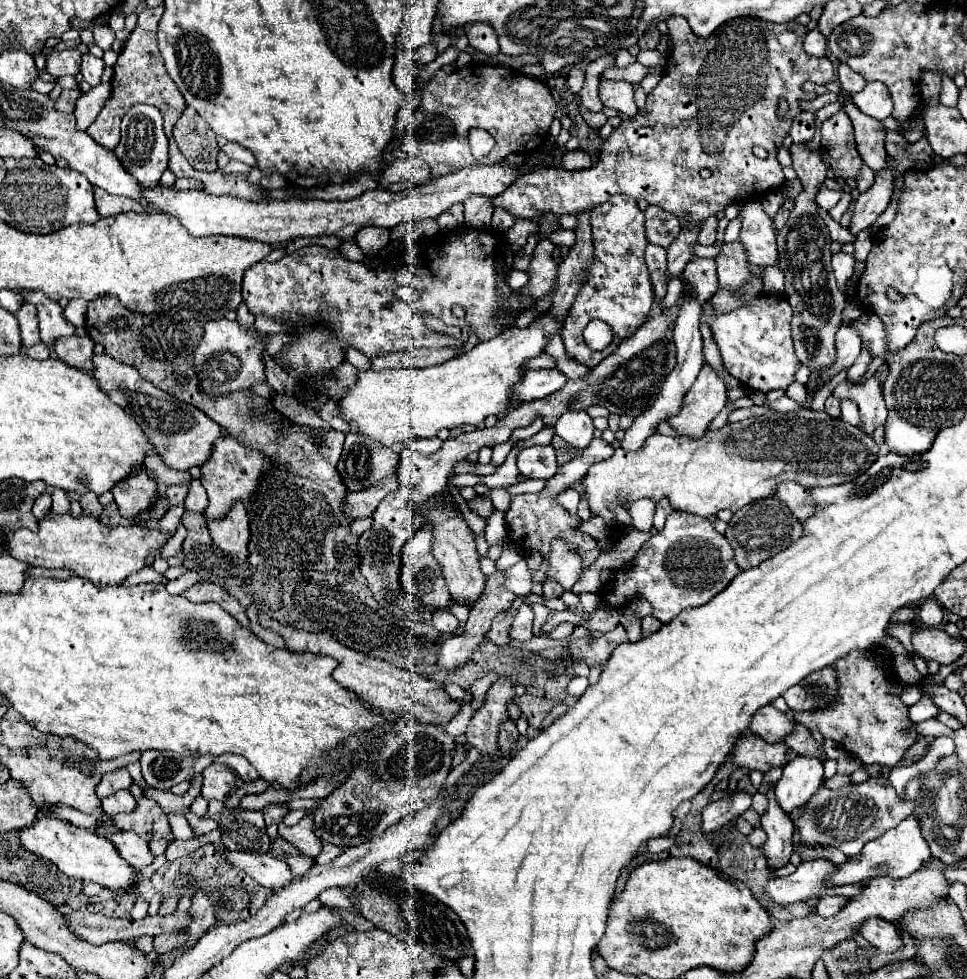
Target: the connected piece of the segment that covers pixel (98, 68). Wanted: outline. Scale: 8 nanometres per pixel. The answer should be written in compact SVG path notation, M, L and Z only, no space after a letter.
M92 53L82 55L82 65L80 65L80 73L84 75L84 81L88 81L92 87L100 83L100 75L104 69L104 61L94 57Z

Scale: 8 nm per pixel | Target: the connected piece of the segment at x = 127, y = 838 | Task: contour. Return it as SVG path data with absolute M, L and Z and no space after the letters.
M134 831L108 835L106 839L110 839L114 843L118 853L122 855L122 859L126 859L126 863L130 863L134 869L144 869L152 863L148 843L142 837L138 837Z

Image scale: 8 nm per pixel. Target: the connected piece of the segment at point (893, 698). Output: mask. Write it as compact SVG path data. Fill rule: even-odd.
M880 647L878 651L852 651L850 655L846 655L846 659L838 659L838 663L834 663L834 669L838 671L838 703L834 703L834 707L826 707L822 711L794 711L792 717L810 727L818 727L824 739L834 739L844 751L854 753L854 757L858 757L864 765L886 765L886 767L894 767L904 753L920 739L920 737L912 737L906 731L914 725L908 717L908 705L902 703L902 699L890 691L890 677L892 677L892 663L894 663L894 651Z

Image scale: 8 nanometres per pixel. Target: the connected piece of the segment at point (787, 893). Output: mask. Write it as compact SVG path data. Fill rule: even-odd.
M826 859L806 861L806 863L800 863L792 875L770 879L764 887L764 893L770 901L778 905L788 905L788 903L806 901L810 897L822 897L822 895L850 895L852 897L862 889L862 883L826 887L824 879L836 871L838 867L834 867L834 863Z

